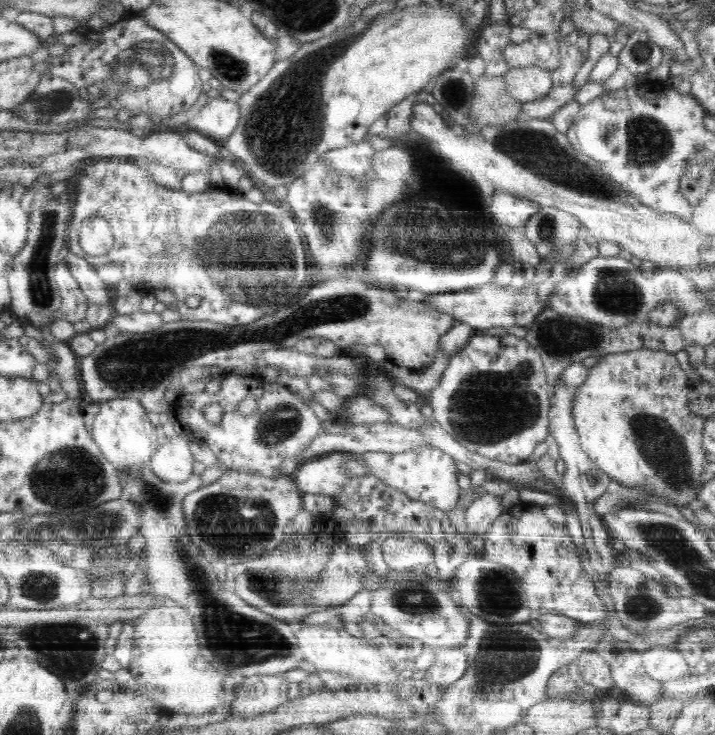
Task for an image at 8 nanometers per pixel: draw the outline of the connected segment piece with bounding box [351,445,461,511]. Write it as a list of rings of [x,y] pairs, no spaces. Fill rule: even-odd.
[[[429,445],[419,448],[418,451],[396,455],[368,452],[351,456],[364,465],[367,473],[377,476],[389,486],[402,490],[411,500],[431,504],[443,511],[452,510],[459,502],[461,490],[457,484],[458,470],[455,467],[455,461],[437,447]]]

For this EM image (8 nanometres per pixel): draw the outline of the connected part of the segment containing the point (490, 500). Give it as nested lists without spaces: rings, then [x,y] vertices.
[[[494,494],[479,495],[470,502],[466,511],[466,529],[463,535],[471,540],[477,536],[484,536],[488,528],[506,511],[502,505],[501,496]]]

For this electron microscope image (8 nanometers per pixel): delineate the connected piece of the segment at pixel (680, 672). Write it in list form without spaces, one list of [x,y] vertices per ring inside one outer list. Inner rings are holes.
[[[654,644],[642,648],[641,655],[646,674],[658,682],[666,683],[686,676],[683,652],[678,648],[670,650],[665,644]]]

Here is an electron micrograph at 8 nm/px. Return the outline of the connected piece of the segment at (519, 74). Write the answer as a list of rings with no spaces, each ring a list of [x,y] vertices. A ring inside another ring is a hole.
[[[530,65],[504,74],[508,92],[521,103],[546,96],[553,87],[550,71]]]

